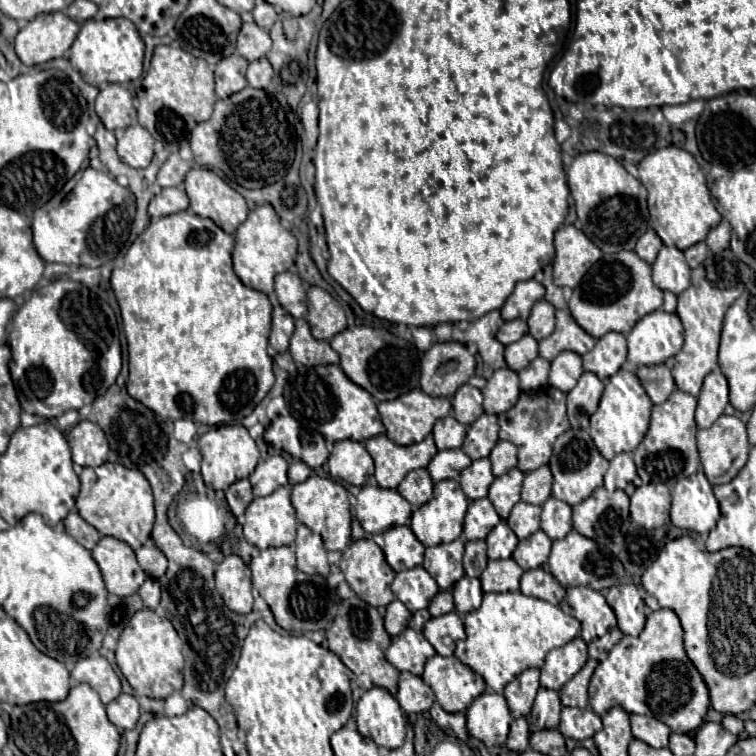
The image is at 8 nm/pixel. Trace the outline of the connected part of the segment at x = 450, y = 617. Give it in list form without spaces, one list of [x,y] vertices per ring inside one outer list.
[[[455,612],[427,620],[423,626],[423,634],[441,656],[453,656],[457,640],[465,638],[463,622]]]

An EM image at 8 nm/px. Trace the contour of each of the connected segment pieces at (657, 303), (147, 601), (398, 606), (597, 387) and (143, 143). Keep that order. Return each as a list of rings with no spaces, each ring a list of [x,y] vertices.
[[[617,252],[603,256],[591,266],[591,272],[583,276],[581,284],[573,290],[569,300],[569,310],[575,322],[591,336],[601,338],[607,332],[627,334],[637,320],[645,314],[659,310],[663,304],[663,290],[659,290],[651,280],[651,266],[639,260],[635,252]]]
[[[147,578],[143,582],[143,586],[139,588],[139,596],[143,598],[143,604],[151,610],[155,610],[159,606],[159,598],[161,598],[161,588],[159,582],[155,578]]]
[[[393,600],[387,608],[385,608],[385,630],[391,636],[397,636],[401,630],[407,628],[407,622],[411,618],[411,612],[405,608],[405,604],[401,600]]]
[[[583,372],[577,386],[567,392],[567,416],[574,430],[587,430],[589,416],[597,410],[603,382],[593,372]]]
[[[129,126],[117,140],[117,154],[133,168],[147,168],[153,158],[153,136],[143,126]]]

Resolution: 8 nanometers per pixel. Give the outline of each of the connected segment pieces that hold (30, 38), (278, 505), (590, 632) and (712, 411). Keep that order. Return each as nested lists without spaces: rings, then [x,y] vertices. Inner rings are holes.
[[[65,12],[39,14],[19,30],[15,52],[23,64],[35,66],[53,58],[61,58],[73,44],[79,24]]]
[[[279,488],[263,498],[253,498],[245,512],[245,540],[261,550],[293,544],[295,530],[295,508],[291,506],[287,488]]]
[[[587,586],[567,588],[567,596],[561,600],[561,610],[581,622],[581,638],[591,642],[617,626],[615,612],[607,604],[601,592]]]
[[[715,370],[705,376],[699,404],[695,412],[695,422],[699,428],[709,428],[725,410],[729,404],[729,390],[727,390],[727,378]]]

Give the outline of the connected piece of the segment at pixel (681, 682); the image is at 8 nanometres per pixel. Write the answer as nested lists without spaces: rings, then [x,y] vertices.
[[[669,608],[651,612],[647,616],[647,624],[643,632],[637,638],[623,636],[613,646],[609,656],[603,662],[599,662],[599,666],[593,672],[593,678],[589,684],[589,704],[599,716],[603,716],[609,708],[619,704],[629,714],[641,714],[641,716],[663,720],[673,732],[683,732],[683,734],[697,730],[703,724],[703,718],[709,708],[709,694],[701,674],[697,672],[697,668],[691,664],[691,660],[687,658],[683,650],[683,628],[675,612],[671,612]]]

